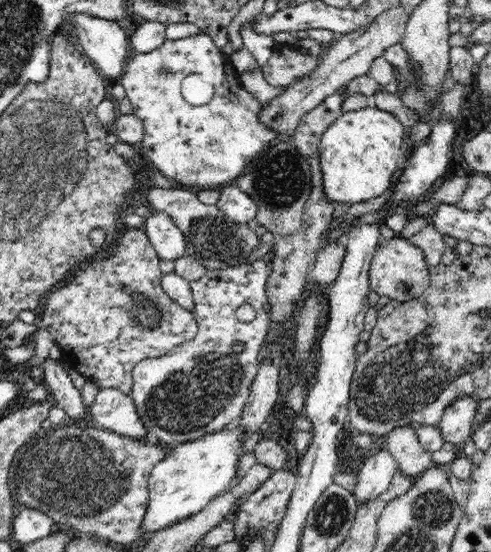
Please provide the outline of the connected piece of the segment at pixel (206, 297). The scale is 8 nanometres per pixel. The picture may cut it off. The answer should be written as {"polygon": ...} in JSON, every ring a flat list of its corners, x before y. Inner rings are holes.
{"polygon":[[267,252,253,264,222,270,209,269,201,279,191,282,190,288,195,301,193,314,198,328,195,338,173,348,163,357,143,359,133,366,133,390,129,396,135,403,148,436,154,441,169,448,233,426,241,418,250,386,258,371,260,350,266,344,266,334,271,325,265,289,272,272,273,254,274,252],[243,304,249,304,255,309,256,316,253,321,241,322,235,317,237,308],[235,342,243,344,241,352,233,352]]}

